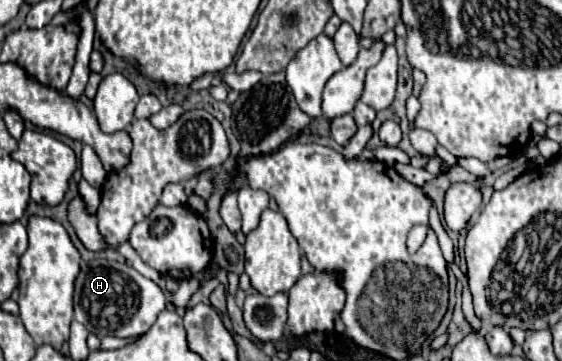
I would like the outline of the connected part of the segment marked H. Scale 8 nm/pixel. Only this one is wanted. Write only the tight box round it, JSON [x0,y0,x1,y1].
[74,258,164,338]

